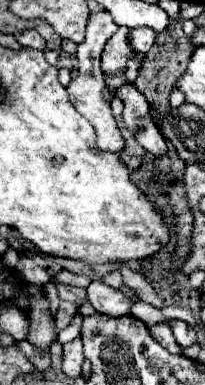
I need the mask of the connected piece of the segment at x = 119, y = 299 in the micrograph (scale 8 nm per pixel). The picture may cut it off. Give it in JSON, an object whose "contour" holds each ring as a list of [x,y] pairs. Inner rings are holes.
{"contour":[[[92,282],[86,288],[86,294],[90,296],[90,304],[100,314],[108,314],[108,316],[128,316],[130,314],[128,298],[120,290],[114,290],[104,282]]]}

